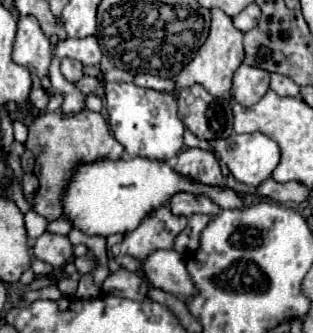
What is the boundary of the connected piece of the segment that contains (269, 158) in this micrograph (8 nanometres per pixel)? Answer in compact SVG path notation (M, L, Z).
M185 129L184 145L208 149L208 151L218 153L220 159L228 165L232 177L238 183L244 183L244 185L250 185L250 187L258 187L260 183L264 183L272 175L272 171L278 167L278 163L280 163L280 147L278 147L278 143L274 139L270 139L268 135L264 135L264 133L250 133L250 135L232 133L232 137L228 137L228 139L203 141L199 140L188 129Z

